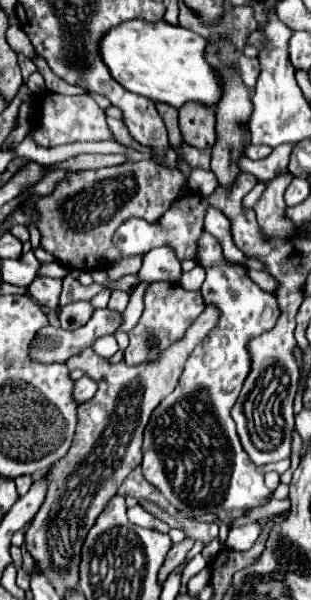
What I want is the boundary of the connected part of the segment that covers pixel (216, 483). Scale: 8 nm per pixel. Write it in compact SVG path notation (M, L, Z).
M206 230L202 232L198 240L196 262L206 270L206 280L202 284L202 298L208 306L214 306L220 310L220 320L216 328L210 330L210 334L190 354L176 390L170 396L166 396L164 402L160 402L160 406L152 412L150 422L144 430L142 474L182 514L188 514L188 516L206 514L206 512L218 514L222 510L248 512L252 508L264 506L270 500L270 490L264 484L264 474L252 464L252 460L240 446L240 438L236 434L236 426L230 416L230 410L236 404L244 378L248 376L248 370L250 370L250 358L248 358L246 344L250 338L260 336L262 332L270 330L276 324L280 310L278 310L274 294L264 292L260 286L256 286L248 278L246 268L242 264L228 262L224 258L220 242Z

